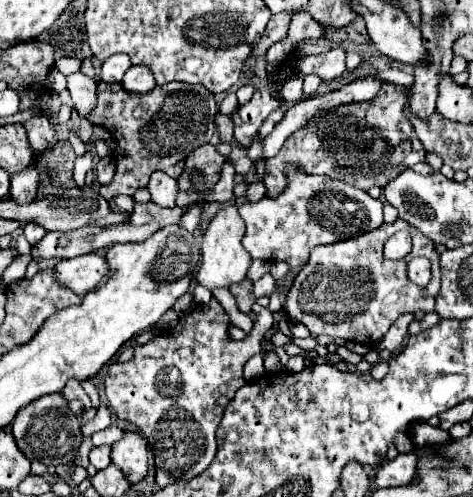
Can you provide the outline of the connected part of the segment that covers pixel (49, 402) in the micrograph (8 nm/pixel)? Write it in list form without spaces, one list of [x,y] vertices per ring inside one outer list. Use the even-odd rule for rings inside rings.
[[[61,393],[43,395],[41,399],[35,399],[33,403],[25,405],[23,411],[15,415],[11,427],[19,449],[29,461],[41,461],[49,467],[71,463],[71,457],[77,457],[81,445],[81,421],[75,413],[71,413],[69,403]]]

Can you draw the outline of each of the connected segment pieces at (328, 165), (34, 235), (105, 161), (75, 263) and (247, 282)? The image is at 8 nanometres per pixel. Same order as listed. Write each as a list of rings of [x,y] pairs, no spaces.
[[[387,83],[387,87],[379,93],[379,99],[321,113],[307,127],[293,133],[285,141],[279,155],[267,161],[267,173],[263,181],[267,185],[269,197],[281,195],[287,187],[287,177],[283,173],[285,163],[297,163],[307,173],[329,175],[331,179],[341,179],[363,191],[369,191],[375,185],[385,187],[395,175],[403,173],[405,169],[413,169],[421,175],[433,173],[433,169],[425,161],[425,151],[415,135],[415,129],[403,115],[403,95],[399,95],[399,85],[391,83]]]
[[[27,223],[27,225],[23,225],[23,235],[27,237],[27,241],[33,245],[33,243],[37,243],[39,239],[43,239],[43,235],[45,235],[47,231],[41,227],[41,225],[37,225],[37,223]]]
[[[103,157],[97,167],[95,167],[95,173],[97,173],[98,182],[103,185],[109,183],[113,179],[113,159],[111,157]]]
[[[97,253],[65,259],[55,265],[55,275],[59,277],[59,283],[73,289],[81,297],[93,291],[109,275],[109,271],[111,269],[107,259]]]
[[[243,279],[241,283],[233,283],[233,285],[229,287],[229,291],[231,291],[233,297],[237,299],[237,305],[239,305],[239,309],[241,309],[243,313],[249,313],[249,311],[251,311],[251,305],[255,303],[255,295],[253,295],[251,287],[253,287],[251,279]]]

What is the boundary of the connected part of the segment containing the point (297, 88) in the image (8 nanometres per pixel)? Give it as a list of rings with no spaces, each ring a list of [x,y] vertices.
[[[295,75],[291,83],[285,83],[281,87],[280,96],[283,101],[289,101],[289,103],[297,103],[299,99],[303,99],[303,77]]]

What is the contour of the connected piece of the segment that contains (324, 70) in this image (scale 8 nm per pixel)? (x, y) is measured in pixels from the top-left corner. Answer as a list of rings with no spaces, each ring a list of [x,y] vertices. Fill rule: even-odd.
[[[335,47],[325,55],[303,57],[299,61],[299,73],[303,73],[303,75],[313,73],[313,75],[321,77],[323,81],[331,81],[335,77],[341,77],[347,71],[345,55],[347,55],[347,51],[343,47]]]

